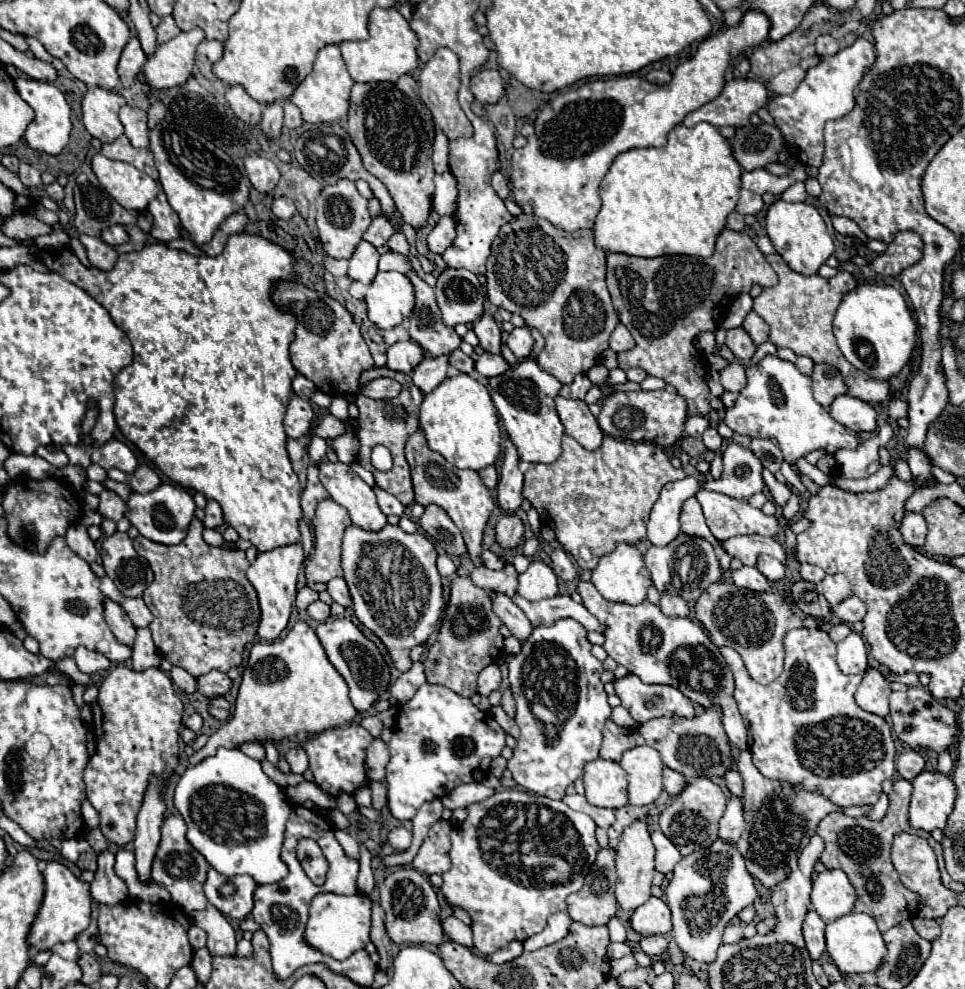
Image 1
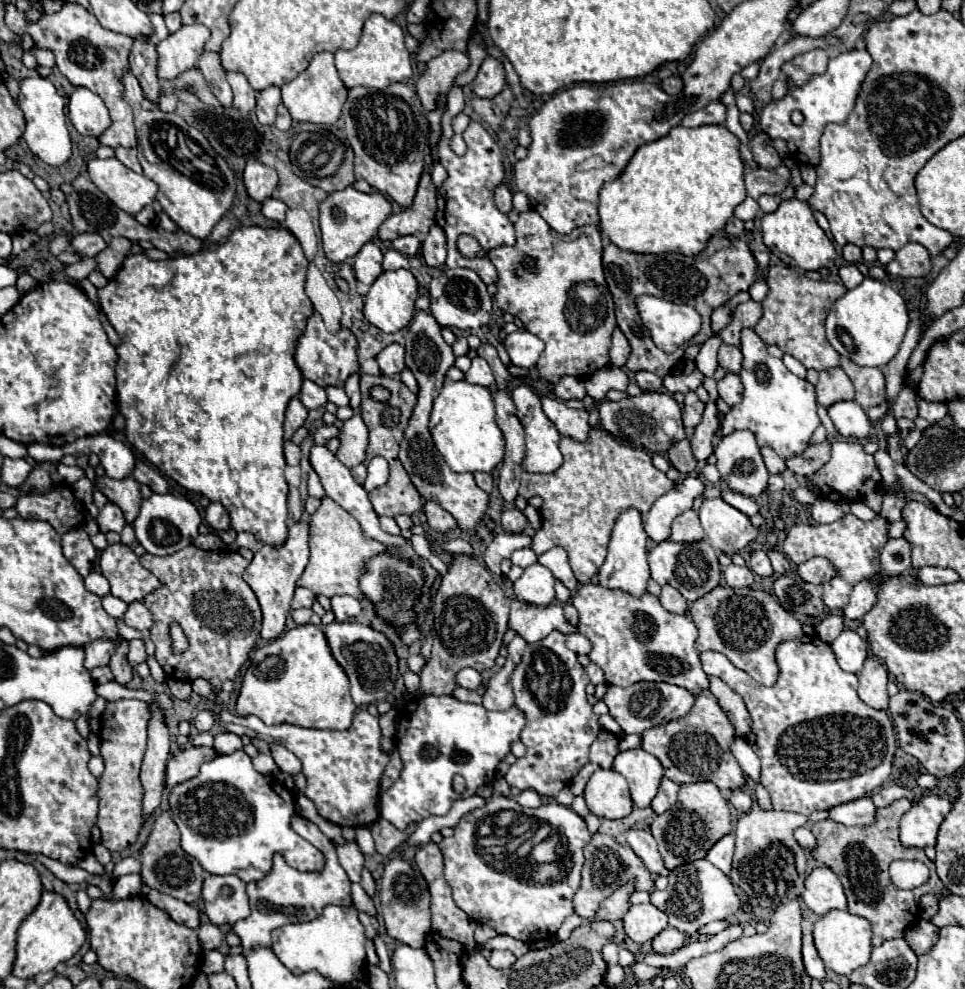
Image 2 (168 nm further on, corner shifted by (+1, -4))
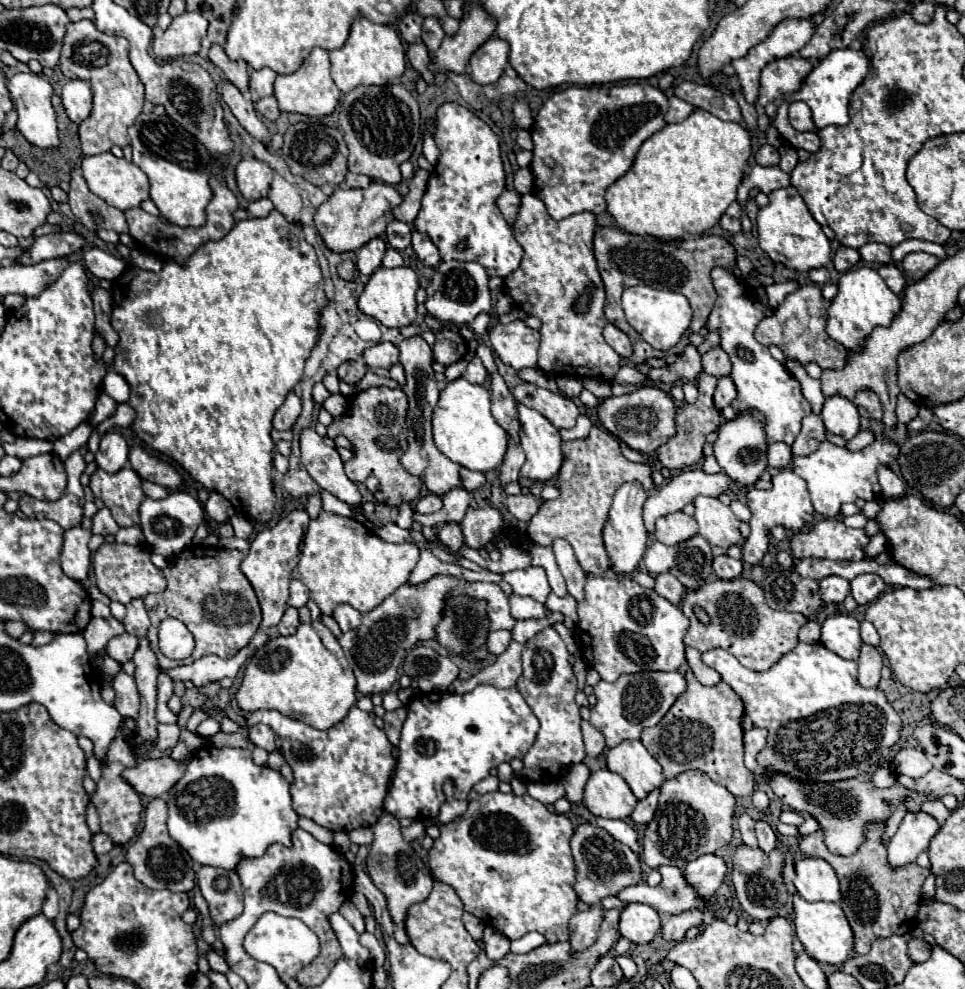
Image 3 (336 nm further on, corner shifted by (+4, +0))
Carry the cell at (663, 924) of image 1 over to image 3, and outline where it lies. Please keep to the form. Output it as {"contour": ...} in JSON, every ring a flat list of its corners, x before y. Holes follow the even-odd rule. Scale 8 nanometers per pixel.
{"contour":[[628,903,620,915,620,935,634,943,650,943,660,931,660,915,644,903]]}

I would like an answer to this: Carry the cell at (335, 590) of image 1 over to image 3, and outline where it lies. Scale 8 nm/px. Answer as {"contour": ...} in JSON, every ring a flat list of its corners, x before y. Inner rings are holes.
{"contour":[[338,605,334,609,332,617,338,621,342,631,348,631,348,629,356,629,360,625,362,613,358,609,352,609,352,605]]}

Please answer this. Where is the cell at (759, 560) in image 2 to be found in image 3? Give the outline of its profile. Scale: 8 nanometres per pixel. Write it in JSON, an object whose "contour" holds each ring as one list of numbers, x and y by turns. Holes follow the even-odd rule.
{"contour":[[782,469,776,477,772,477,772,489,762,491,756,487,750,487,746,497,748,497,748,507,752,511,752,519,750,519,750,537,746,539,744,547,742,547,742,559,746,563,758,565,762,561,762,557,768,551,768,529,772,529,774,525,782,525,786,529,792,531,800,531,804,525,812,523,814,519,814,509,812,509,812,501,806,489,804,479,800,479,794,471,790,469]]}

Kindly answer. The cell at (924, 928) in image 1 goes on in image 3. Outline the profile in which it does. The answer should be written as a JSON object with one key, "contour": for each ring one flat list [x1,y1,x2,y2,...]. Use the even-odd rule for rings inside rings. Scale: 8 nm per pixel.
{"contour":[[912,937,908,941,908,955,914,963,920,963,920,961,926,961,930,957,930,945,924,941,924,939,918,939,918,937]]}

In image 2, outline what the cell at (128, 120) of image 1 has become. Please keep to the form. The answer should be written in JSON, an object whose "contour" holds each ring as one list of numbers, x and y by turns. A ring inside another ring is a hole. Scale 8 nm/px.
{"contour":[[65,3,59,13,43,15,37,23,25,21,23,13,15,9,15,5,5,5,5,23,7,27,17,33,29,33,37,47,51,49,55,53,55,61,59,71,75,85,75,87,87,87,95,91,107,105,111,115,111,127,107,127,97,141,107,147,137,147,135,139,135,125,133,125,133,113,129,103,125,101,125,85,123,77,129,69,127,55,133,45,131,37,123,37,121,33,111,33,95,21,95,15,85,11,81,5]]}

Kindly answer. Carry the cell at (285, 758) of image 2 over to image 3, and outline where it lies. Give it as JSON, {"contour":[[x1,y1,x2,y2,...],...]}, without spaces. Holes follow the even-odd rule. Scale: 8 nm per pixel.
{"contour":[[254,725,254,727,250,727,248,739,250,739,250,741,256,745,256,747,262,747,262,749,266,749,268,753,272,753,272,751,278,751,276,735,274,735,274,731,272,731,268,725]]}

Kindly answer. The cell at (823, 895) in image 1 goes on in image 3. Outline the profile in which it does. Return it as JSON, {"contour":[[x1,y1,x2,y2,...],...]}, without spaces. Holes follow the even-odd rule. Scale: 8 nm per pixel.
{"contour":[[806,857,796,861,794,885,798,889,798,895,802,895,810,903,816,901,838,903,842,899,836,873,824,859]]}

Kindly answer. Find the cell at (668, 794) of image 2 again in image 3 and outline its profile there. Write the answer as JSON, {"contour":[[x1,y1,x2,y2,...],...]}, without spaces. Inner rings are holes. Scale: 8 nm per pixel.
{"contour":[[654,789,646,799,642,799,642,801,638,801,638,805,636,805,636,809,632,811,632,819,634,819,634,823,650,823,652,821,652,817,654,817,654,811,656,811,656,807,658,807,658,797,660,797,660,789]]}

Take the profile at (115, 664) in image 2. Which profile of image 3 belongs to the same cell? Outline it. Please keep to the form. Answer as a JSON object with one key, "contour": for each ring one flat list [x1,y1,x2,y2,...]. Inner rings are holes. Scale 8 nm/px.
{"contour":[[118,671,114,677,114,691,116,691,116,703,114,707,118,709,118,713,126,719,138,717,138,707,140,707,140,699,138,699,138,689,136,689,136,681,132,675,128,675,126,671]]}

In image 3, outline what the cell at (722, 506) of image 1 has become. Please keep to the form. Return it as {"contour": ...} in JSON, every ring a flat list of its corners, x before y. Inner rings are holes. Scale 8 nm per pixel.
{"contour":[[696,497,694,499,694,519,698,521,698,535,702,535,710,545,718,545,728,549,742,541,738,531,740,519,732,513,728,505,724,505,716,497]]}

